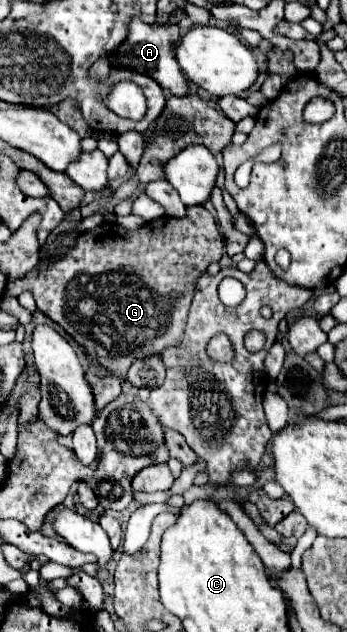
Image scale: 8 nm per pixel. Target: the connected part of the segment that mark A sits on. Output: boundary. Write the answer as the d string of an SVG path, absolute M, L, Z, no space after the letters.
M131 17L127 39L113 53L107 53L105 57L99 57L91 65L89 77L93 77L97 83L105 83L105 79L109 77L109 73L113 69L129 69L129 71L137 71L137 73L153 77L163 89L169 89L173 95L181 97L181 95L187 93L187 81L185 81L185 75L181 73L181 69L177 65L175 51L171 47L173 41L179 41L179 29L177 29L177 25L155 27L155 25L143 23L137 17Z

